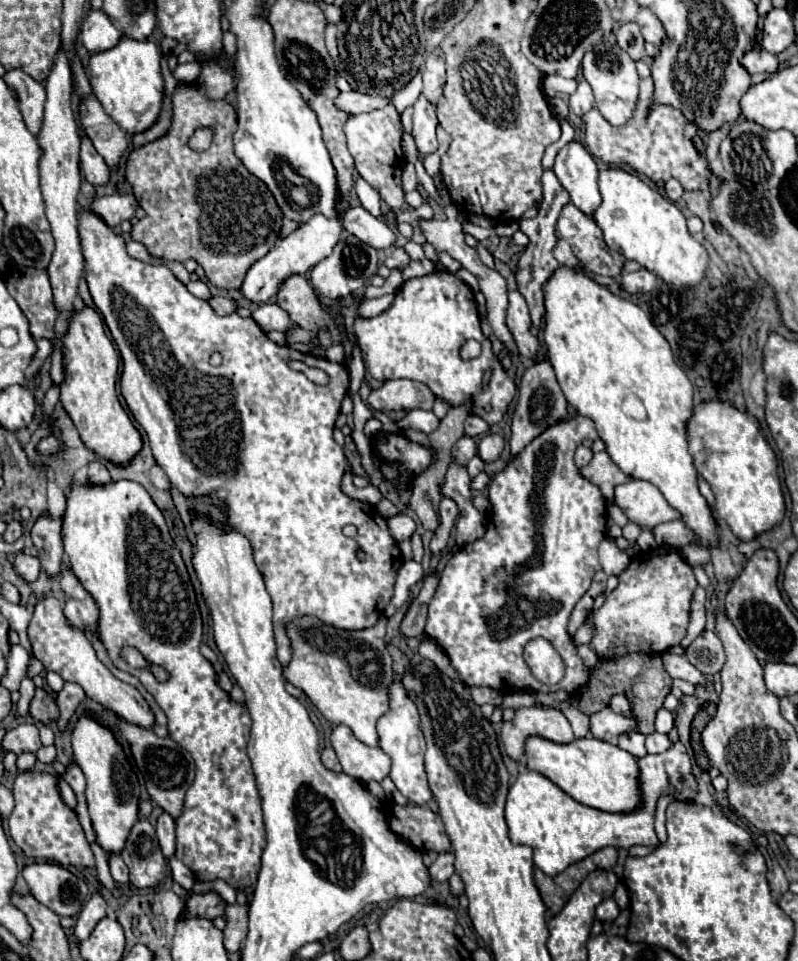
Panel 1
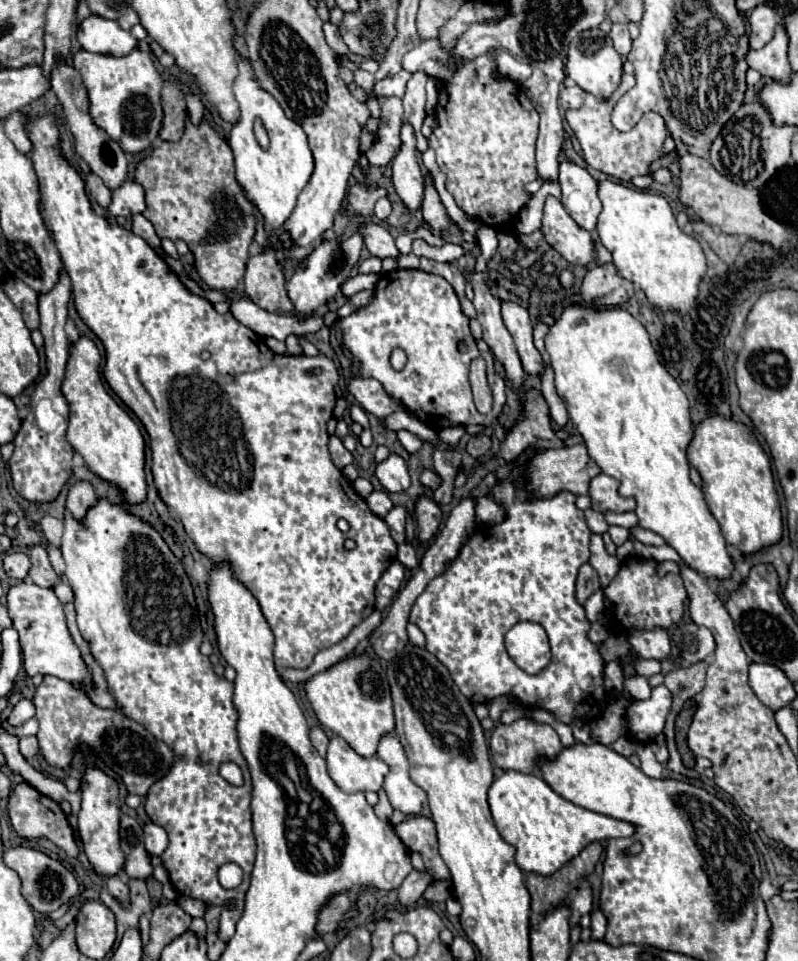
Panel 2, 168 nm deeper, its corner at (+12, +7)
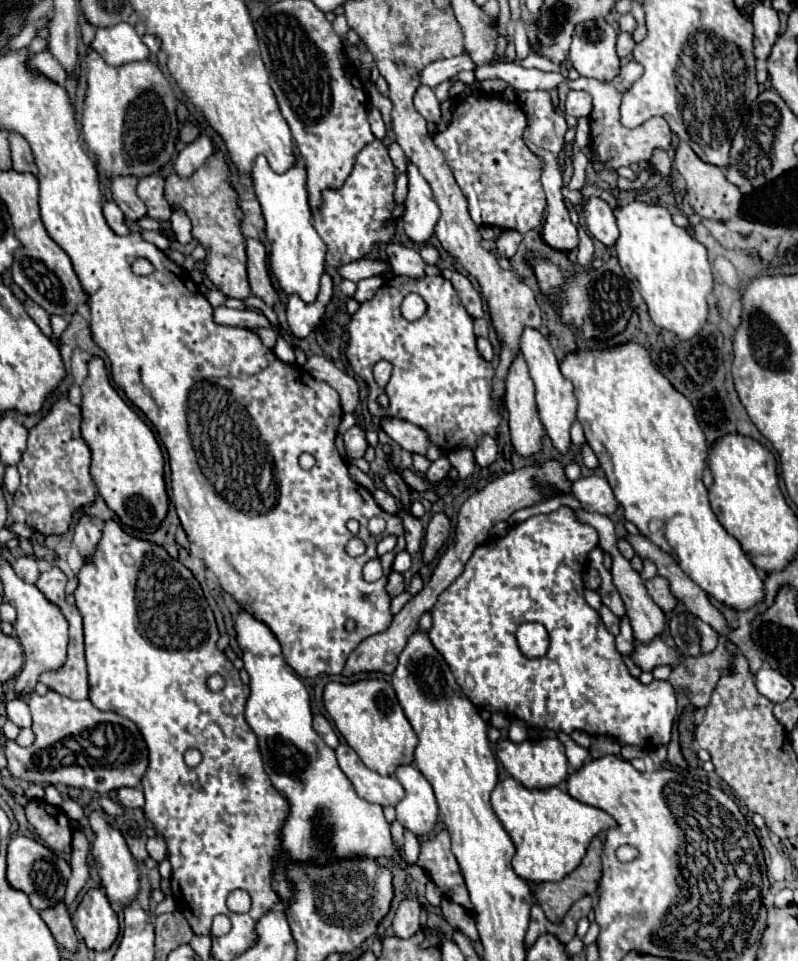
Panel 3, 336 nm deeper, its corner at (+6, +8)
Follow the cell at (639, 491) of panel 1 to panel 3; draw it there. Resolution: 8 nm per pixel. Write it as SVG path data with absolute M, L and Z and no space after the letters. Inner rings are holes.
M589 475L573 481L571 495L581 503L583 509L595 511L601 515L611 515L619 507L607 479L599 475Z

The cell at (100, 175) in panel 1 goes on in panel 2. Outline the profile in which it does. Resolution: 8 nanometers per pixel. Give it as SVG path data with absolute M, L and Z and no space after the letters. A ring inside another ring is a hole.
M87 172L87 174L85 174L85 184L87 184L91 196L93 196L103 208L107 208L107 206L109 206L109 198L111 198L111 190L105 186L105 182L103 182L97 174Z

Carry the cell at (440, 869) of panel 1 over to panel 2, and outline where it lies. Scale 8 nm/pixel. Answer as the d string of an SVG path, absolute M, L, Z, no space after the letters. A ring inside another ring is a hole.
M413 870L399 888L399 900L403 906L413 906L417 898L425 892L425 888L433 882L427 870Z

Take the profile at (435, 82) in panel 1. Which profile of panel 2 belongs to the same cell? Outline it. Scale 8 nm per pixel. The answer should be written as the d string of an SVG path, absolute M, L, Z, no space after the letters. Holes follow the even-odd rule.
M415 70L407 82L407 92L403 96L403 108L405 116L415 128L417 139L417 149L422 153L429 147L428 140L422 135L421 127L425 120L425 84L427 84L427 74L423 70Z

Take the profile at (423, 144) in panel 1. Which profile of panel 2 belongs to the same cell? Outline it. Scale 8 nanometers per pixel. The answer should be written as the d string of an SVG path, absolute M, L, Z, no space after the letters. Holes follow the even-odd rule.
M403 120L401 124L401 150L391 162L393 186L409 210L415 210L423 198L423 174L419 166L419 152L413 126Z

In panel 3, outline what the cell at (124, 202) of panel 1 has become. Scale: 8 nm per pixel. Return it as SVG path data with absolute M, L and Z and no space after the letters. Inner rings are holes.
M159 175L143 177L137 183L137 195L149 209L151 219L167 221L171 217L171 205L165 199L165 179Z

